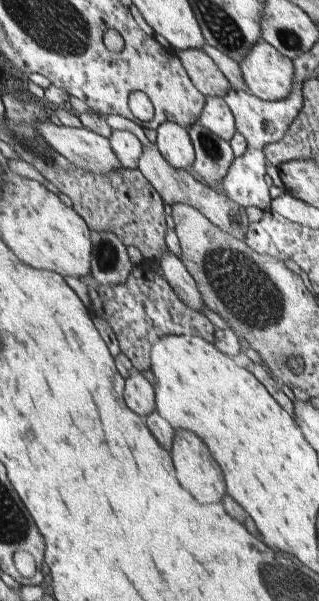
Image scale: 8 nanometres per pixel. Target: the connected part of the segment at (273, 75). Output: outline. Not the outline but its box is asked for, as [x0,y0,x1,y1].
[239,41,293,101]

